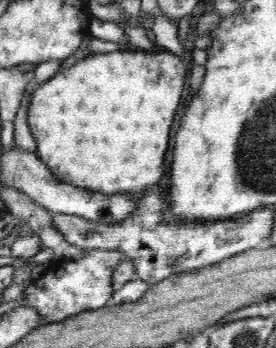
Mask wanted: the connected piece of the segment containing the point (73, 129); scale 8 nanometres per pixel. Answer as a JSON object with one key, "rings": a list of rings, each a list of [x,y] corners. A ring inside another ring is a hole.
{"rings":[[[135,50],[135,52],[118,52],[113,51],[106,54],[97,53],[89,55],[84,60],[79,60],[70,68],[61,67],[52,76],[52,80],[38,84],[33,90],[32,100],[28,106],[27,120],[34,136],[34,140],[38,146],[37,156],[44,162],[44,164],[52,170],[52,174],[64,184],[72,184],[72,186],[80,186],[91,192],[100,192],[102,194],[130,194],[136,191],[143,191],[148,187],[158,185],[158,182],[164,176],[162,169],[162,162],[164,162],[164,154],[168,150],[168,138],[170,138],[170,128],[172,128],[172,120],[176,116],[182,86],[184,86],[184,78],[186,78],[188,68],[184,68],[184,60],[180,60],[180,56],[170,56],[168,52],[142,52],[142,50]]]}

